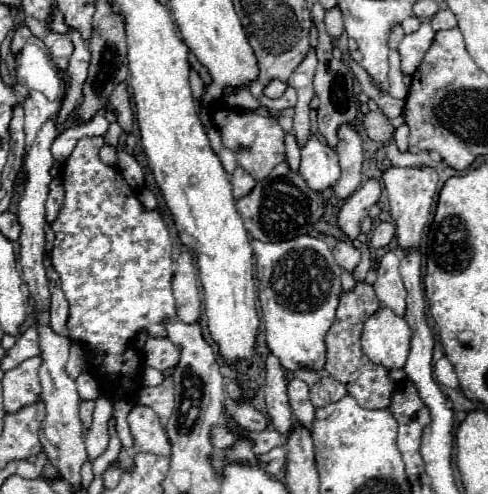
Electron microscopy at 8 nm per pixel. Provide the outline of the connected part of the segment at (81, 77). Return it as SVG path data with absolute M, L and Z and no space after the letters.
M71 30L71 40L73 40L73 54L69 58L69 88L61 106L61 112L57 116L57 122L63 124L67 120L67 116L77 108L77 100L81 100L81 88L87 80L87 70L89 70L89 60L91 60L91 52L87 42L81 38L81 34L77 30Z

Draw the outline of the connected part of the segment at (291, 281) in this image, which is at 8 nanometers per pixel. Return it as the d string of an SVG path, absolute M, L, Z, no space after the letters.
M299 236L285 242L251 240L253 256L257 256L259 306L265 318L265 334L269 350L287 370L325 366L325 334L335 318L337 296L341 294L341 268L333 252L321 238Z

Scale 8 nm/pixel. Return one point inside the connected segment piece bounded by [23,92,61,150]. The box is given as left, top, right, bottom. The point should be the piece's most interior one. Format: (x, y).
(38, 109)

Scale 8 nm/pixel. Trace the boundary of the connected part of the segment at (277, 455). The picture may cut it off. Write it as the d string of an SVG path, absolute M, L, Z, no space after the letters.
M279 446L279 448L273 448L271 452L263 454L261 456L261 462L265 464L265 470L271 474L271 476L277 476L281 472L281 468L285 466L285 448Z

